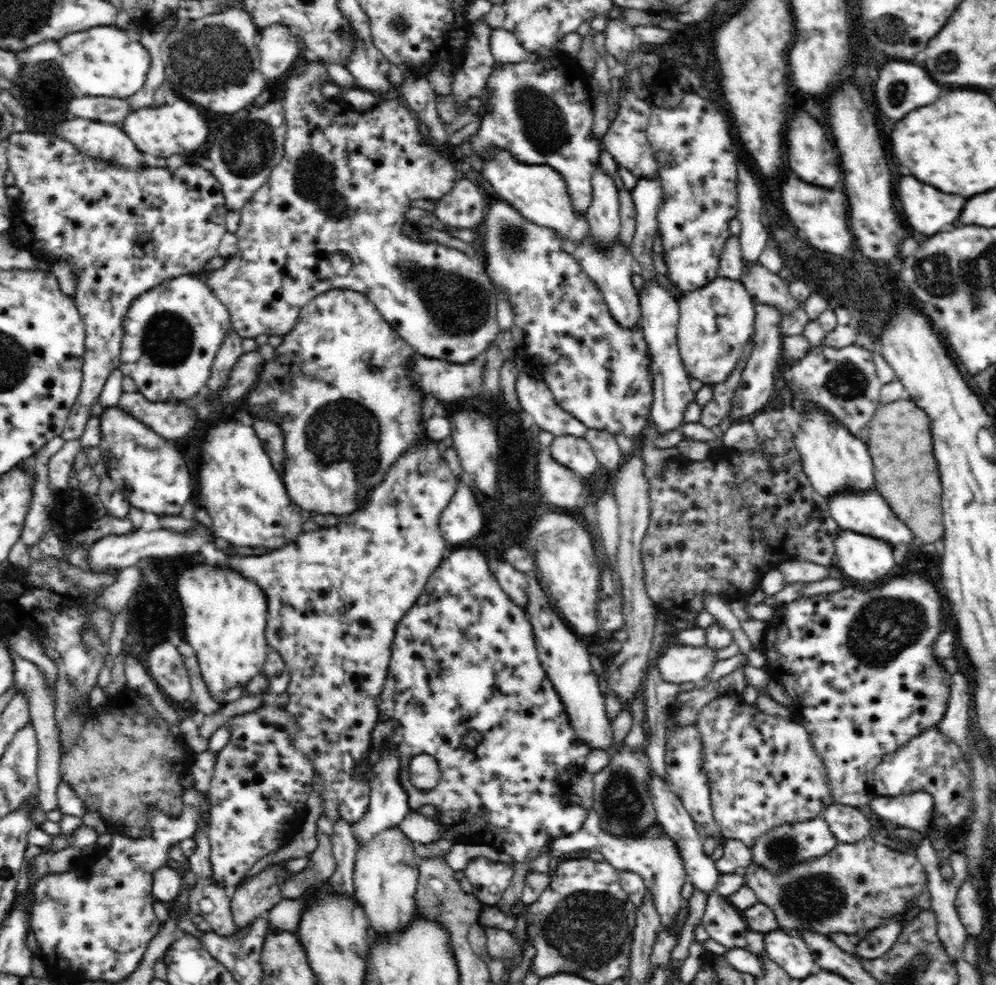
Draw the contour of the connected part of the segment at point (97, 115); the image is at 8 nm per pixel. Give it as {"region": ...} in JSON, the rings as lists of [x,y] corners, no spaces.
{"region":[[[86,97],[74,98],[67,108],[78,118],[121,125],[130,114],[125,98]]]}

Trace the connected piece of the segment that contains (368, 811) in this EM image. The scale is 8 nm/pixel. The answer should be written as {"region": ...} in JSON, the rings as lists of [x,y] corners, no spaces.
{"region":[[[384,746],[384,756],[380,756],[373,766],[375,776],[371,780],[371,790],[369,794],[369,804],[365,808],[364,814],[352,822],[351,829],[357,844],[366,845],[370,840],[374,840],[378,834],[392,828],[396,828],[402,819],[412,810],[408,804],[408,792],[398,781],[398,771],[400,770],[400,761],[397,754],[392,754]]]}

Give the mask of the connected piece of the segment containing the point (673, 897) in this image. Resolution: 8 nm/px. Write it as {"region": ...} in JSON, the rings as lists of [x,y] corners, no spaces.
{"region":[[[590,809],[582,828],[572,832],[572,834],[554,838],[550,849],[550,858],[556,857],[559,860],[567,858],[570,852],[596,850],[596,852],[603,854],[605,860],[615,866],[618,871],[636,873],[638,877],[642,877],[646,881],[648,890],[651,890],[651,894],[655,896],[656,911],[658,911],[663,928],[668,929],[668,931],[675,931],[676,916],[686,903],[682,899],[681,892],[688,879],[684,864],[682,864],[681,858],[677,854],[676,845],[672,844],[672,840],[669,840],[668,836],[665,836],[664,829],[656,826],[640,838],[612,836],[612,834],[605,833],[600,829],[600,820],[596,816],[596,811]]]}

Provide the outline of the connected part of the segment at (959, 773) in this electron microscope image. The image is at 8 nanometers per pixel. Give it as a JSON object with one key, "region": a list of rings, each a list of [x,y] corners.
{"region":[[[929,727],[911,738],[896,752],[887,754],[873,770],[872,783],[879,796],[900,797],[910,793],[934,796],[934,824],[944,826],[950,834],[964,828],[964,820],[973,804],[970,791],[970,767],[964,761],[960,747],[936,727]]]}

